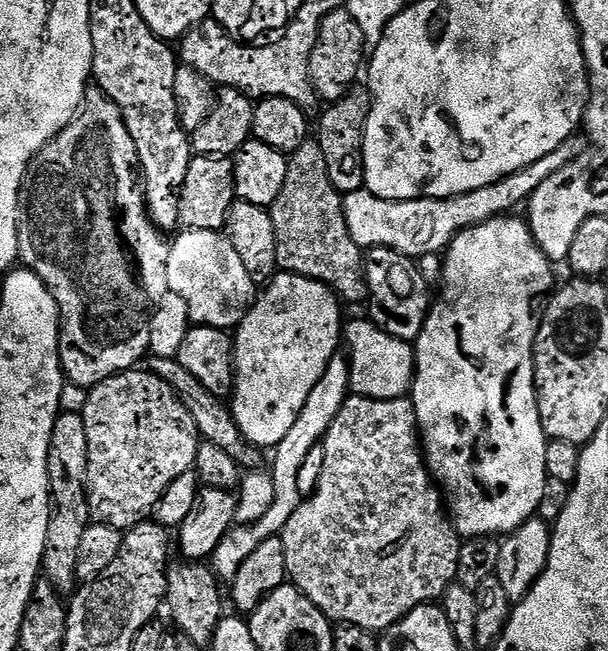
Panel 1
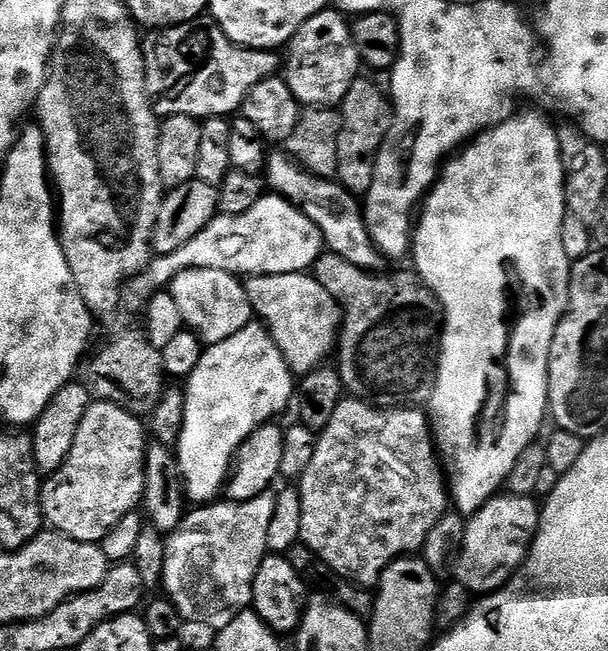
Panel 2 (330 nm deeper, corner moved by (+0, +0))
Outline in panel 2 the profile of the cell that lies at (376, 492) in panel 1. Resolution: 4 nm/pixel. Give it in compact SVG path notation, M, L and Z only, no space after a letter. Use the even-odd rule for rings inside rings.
M355 398L341 399L334 418L316 438L314 459L298 481L302 498L300 538L321 565L361 588L375 589L385 570L405 556L419 553L426 534L450 508L450 493L438 459L430 420L419 407L381 408Z

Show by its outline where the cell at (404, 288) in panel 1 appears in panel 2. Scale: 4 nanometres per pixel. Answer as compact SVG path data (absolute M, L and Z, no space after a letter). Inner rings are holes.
M284 150L269 151L262 176L267 187L275 195L284 196L295 208L303 208L304 213L310 218L310 222L314 222L314 226L318 226L327 251L338 254L338 258L346 258L346 262L350 262L350 266L358 266L373 274L379 273L383 269L380 267L386 264L386 257L380 253L378 246L370 238L368 227L364 221L364 209L361 201L351 192L346 191L335 179L315 176L313 172L307 172Z

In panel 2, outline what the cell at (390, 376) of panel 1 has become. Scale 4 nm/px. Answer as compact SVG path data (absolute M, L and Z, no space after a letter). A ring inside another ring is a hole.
M308 272L274 274L273 276L249 276L246 280L248 302L255 319L267 328L272 341L278 346L282 358L286 358L293 377L303 378L325 367L328 355L338 348L342 331L342 313L335 298Z

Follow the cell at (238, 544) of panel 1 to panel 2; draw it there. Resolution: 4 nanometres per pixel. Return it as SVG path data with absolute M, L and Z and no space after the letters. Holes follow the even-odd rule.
M269 490L250 498L246 502L209 502L196 506L185 515L183 522L177 526L166 540L166 570L162 588L167 599L178 610L181 621L192 624L205 624L211 630L225 628L236 613L243 612L251 605L254 578L258 566L262 566L264 557L269 555L266 546L266 533L270 530L270 518L274 518L276 492Z

